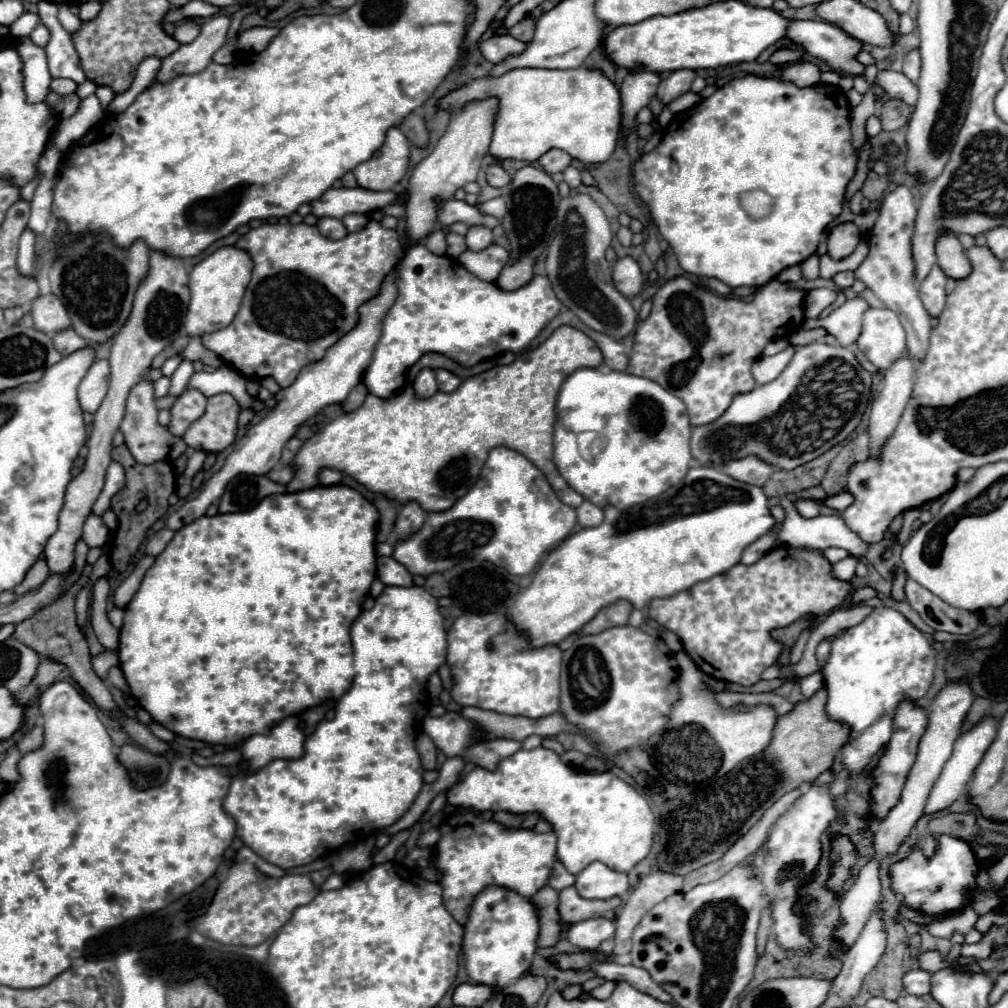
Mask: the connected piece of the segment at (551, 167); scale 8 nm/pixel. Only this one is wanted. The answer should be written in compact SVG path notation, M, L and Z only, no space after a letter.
M552 148L552 150L548 150L546 154L542 154L538 162L540 162L540 166L542 166L548 174L556 174L556 172L564 172L564 168L572 162L572 156L566 154L564 150Z

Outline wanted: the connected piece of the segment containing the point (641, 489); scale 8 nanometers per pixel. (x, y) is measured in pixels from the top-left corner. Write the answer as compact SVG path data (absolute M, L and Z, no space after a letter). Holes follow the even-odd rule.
M578 368L564 380L558 394L554 426L554 464L564 480L592 504L600 508L630 508L634 504L646 502L648 498L664 494L664 490L684 478L692 460L690 436L692 426L688 422L684 402L680 402L680 398L664 390L660 384L618 370ZM599 438L602 438L602 450L596 452L594 458L591 445Z

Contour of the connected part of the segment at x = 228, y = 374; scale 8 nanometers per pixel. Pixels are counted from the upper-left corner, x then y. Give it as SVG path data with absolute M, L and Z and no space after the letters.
M220 366L214 372L194 372L192 378L188 380L186 390L190 390L190 388L200 390L206 397L221 392L230 392L242 408L262 410L262 402L252 398L246 392L246 378L230 366Z

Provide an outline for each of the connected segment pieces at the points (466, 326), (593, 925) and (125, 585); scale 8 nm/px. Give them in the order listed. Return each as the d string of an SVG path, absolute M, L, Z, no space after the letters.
M422 244L408 248L400 260L396 288L398 298L384 316L382 334L362 378L368 392L378 398L396 394L404 386L404 380L396 378L404 378L404 372L426 352L446 354L462 366L474 366L508 350L520 352L562 308L546 276L534 276L526 286L506 292L476 278L454 258L428 252Z
M590 918L584 922L576 922L566 932L566 940L582 950L596 950L604 940L614 936L614 920L608 918Z
M144 556L144 558L136 564L134 572L116 588L116 592L114 592L114 604L116 604L118 608L124 608L124 606L130 602L130 598L132 598L134 592L138 590L140 582L142 582L146 570L152 566L152 562L154 562L154 556Z

